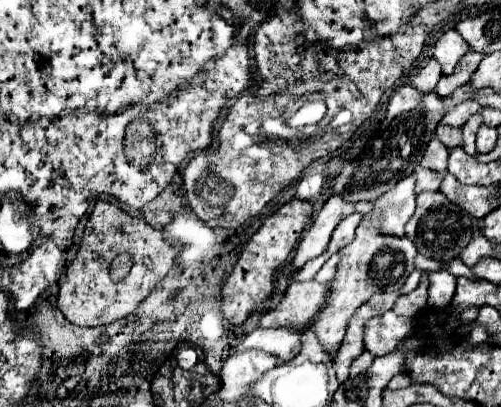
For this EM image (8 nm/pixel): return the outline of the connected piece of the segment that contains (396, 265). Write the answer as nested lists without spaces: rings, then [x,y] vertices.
[[[363,223],[357,227],[355,239],[339,253],[341,253],[341,263],[337,269],[337,277],[333,279],[331,285],[331,295],[327,299],[327,305],[313,323],[319,341],[331,353],[335,353],[337,347],[341,345],[353,311],[357,311],[363,303],[367,303],[367,299],[373,297],[375,293],[399,291],[403,287],[407,277],[415,269],[417,249],[413,241],[407,237],[397,239],[389,235],[379,235],[377,227],[371,227],[371,223]]]

